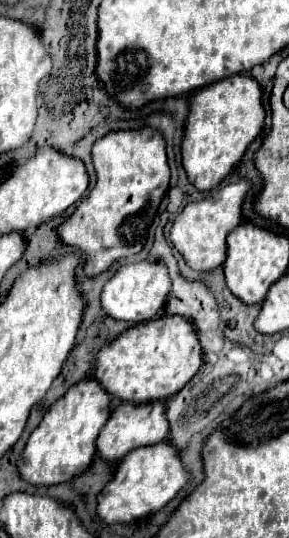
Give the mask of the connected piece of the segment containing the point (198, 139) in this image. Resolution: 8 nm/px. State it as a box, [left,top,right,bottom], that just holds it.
[182,75,264,191]

